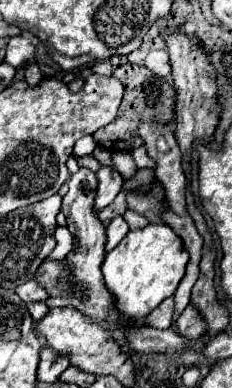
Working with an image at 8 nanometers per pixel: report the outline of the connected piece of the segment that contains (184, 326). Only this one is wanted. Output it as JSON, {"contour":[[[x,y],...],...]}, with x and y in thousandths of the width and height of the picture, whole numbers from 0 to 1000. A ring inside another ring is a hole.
{"contour":[[[806,786],[806,796],[772,812],[763,832],[763,853],[806,874],[806,879],[841,879],[884,858],[884,832],[858,817],[858,807],[841,802],[832,786]]]}

